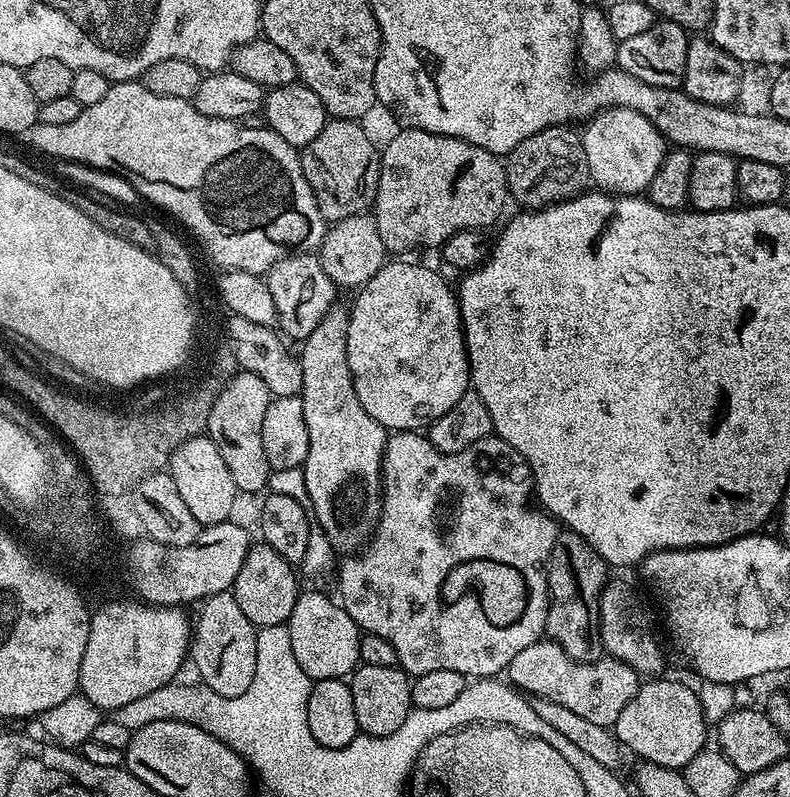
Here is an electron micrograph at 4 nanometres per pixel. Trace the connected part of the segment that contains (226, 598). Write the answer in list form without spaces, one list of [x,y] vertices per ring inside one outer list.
[[[231,591],[219,592],[199,605],[200,617],[195,617],[190,641],[190,660],[196,663],[199,679],[219,696],[234,698],[246,694],[250,682],[254,682],[256,669],[256,633],[250,618],[242,614]]]

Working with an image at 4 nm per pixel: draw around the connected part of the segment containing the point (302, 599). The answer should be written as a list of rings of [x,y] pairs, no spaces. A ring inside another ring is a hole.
[[[301,591],[286,625],[294,658],[313,681],[339,680],[360,664],[361,630],[347,610],[332,600],[320,592]]]

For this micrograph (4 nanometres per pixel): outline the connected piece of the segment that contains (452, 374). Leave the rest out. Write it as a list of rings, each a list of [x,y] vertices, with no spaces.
[[[396,258],[393,262],[385,262],[378,270],[378,274],[374,274],[374,278],[370,278],[370,282],[366,282],[355,293],[356,301],[351,301],[350,311],[348,313],[348,333],[346,334],[346,354],[350,362],[350,374],[354,382],[354,390],[358,394],[358,402],[362,402],[362,406],[366,410],[366,414],[370,414],[370,418],[374,418],[374,422],[378,422],[386,430],[424,430],[429,424],[433,424],[438,418],[442,418],[442,414],[446,414],[446,410],[450,410],[458,402],[458,398],[462,398],[464,392],[469,391],[470,377],[468,375],[468,351],[464,345],[464,323],[460,321],[460,301],[457,293],[435,272],[432,268],[427,268],[424,264],[411,264],[411,259]]]

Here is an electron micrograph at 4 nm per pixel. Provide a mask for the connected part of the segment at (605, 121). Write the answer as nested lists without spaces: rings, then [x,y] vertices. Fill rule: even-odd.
[[[604,108],[582,128],[590,180],[597,189],[619,196],[635,196],[650,186],[662,166],[666,141],[648,118],[629,108]]]

